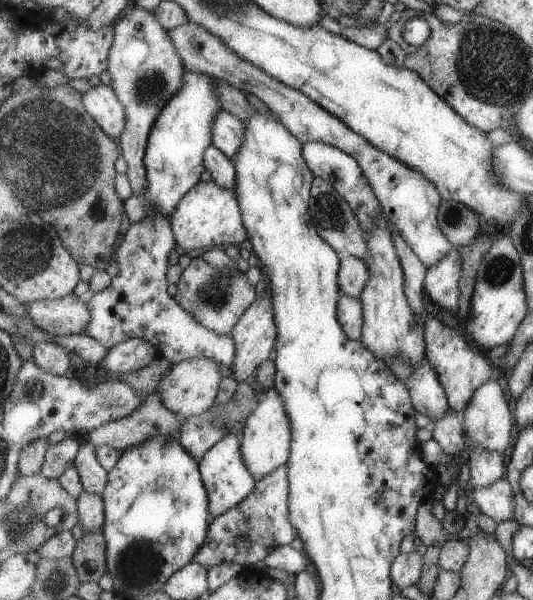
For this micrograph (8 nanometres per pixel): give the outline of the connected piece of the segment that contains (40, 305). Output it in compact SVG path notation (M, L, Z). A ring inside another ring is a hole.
M73 293L56 300L34 301L27 307L33 323L55 335L84 333L93 320L86 296Z

